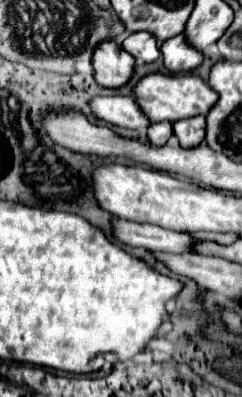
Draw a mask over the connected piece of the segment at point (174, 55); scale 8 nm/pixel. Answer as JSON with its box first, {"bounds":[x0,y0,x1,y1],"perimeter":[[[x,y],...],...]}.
{"bounds":[161,35,203,73],"perimeter":[[[177,35],[167,39],[161,45],[161,55],[163,55],[163,63],[171,73],[181,73],[181,71],[193,71],[203,55],[199,51],[195,51],[193,47],[189,47],[185,43],[185,35]]]}

